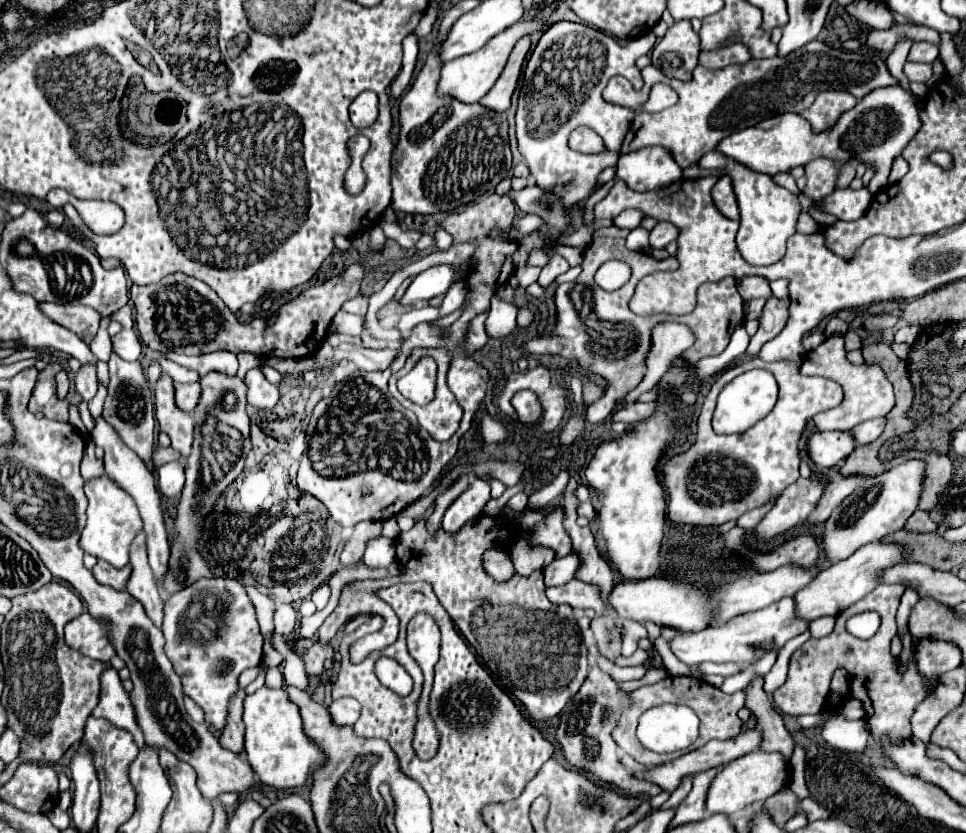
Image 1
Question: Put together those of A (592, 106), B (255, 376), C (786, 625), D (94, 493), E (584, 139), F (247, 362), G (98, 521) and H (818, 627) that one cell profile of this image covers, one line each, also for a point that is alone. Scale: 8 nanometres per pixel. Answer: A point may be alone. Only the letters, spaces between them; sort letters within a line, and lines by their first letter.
A
B
C
D G
E
F
H

